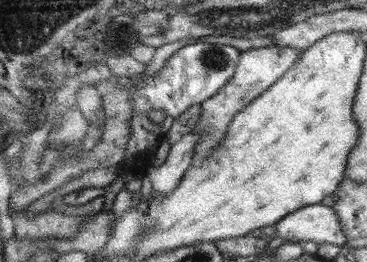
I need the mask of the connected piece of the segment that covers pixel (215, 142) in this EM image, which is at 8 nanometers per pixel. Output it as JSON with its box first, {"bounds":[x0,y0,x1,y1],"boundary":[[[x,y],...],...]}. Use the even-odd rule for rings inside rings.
{"bounds":[193,45,304,166],"boundary":[[[273,45],[261,49],[245,51],[241,56],[240,67],[237,73],[227,86],[225,86],[211,100],[202,103],[202,113],[194,131],[198,136],[198,143],[195,151],[193,166],[203,166],[212,157],[212,154],[223,144],[229,136],[232,124],[236,121],[237,115],[241,113],[253,101],[260,98],[272,88],[287,72],[292,71],[297,63],[300,63],[304,52],[293,47],[279,47]]]}

